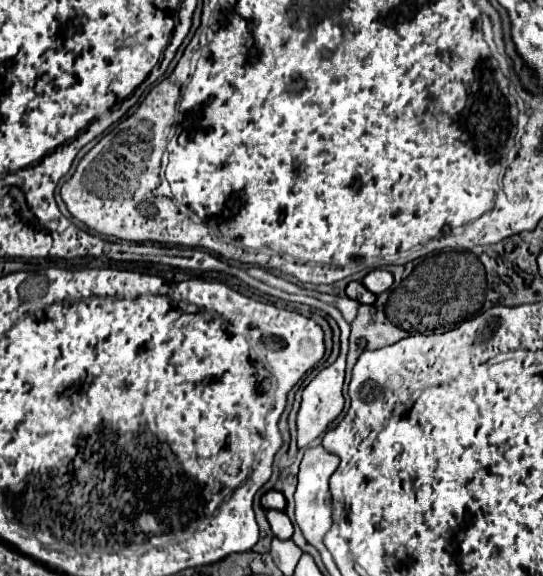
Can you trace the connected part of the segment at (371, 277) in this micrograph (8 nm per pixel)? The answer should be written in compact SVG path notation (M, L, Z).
M374 269L374 271L370 271L370 273L362 279L364 287L368 287L368 291L372 291L374 295L390 289L392 281L394 281L392 273L388 273L388 271L384 271L384 269Z

